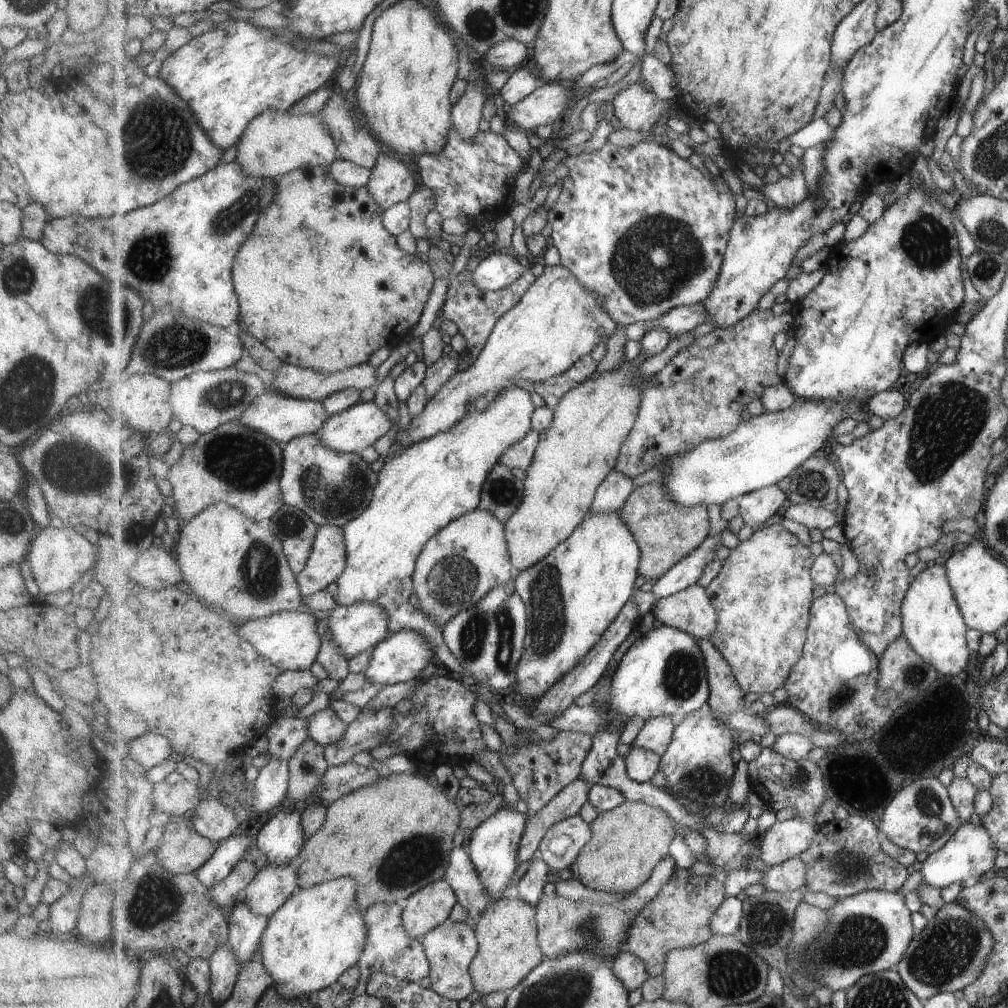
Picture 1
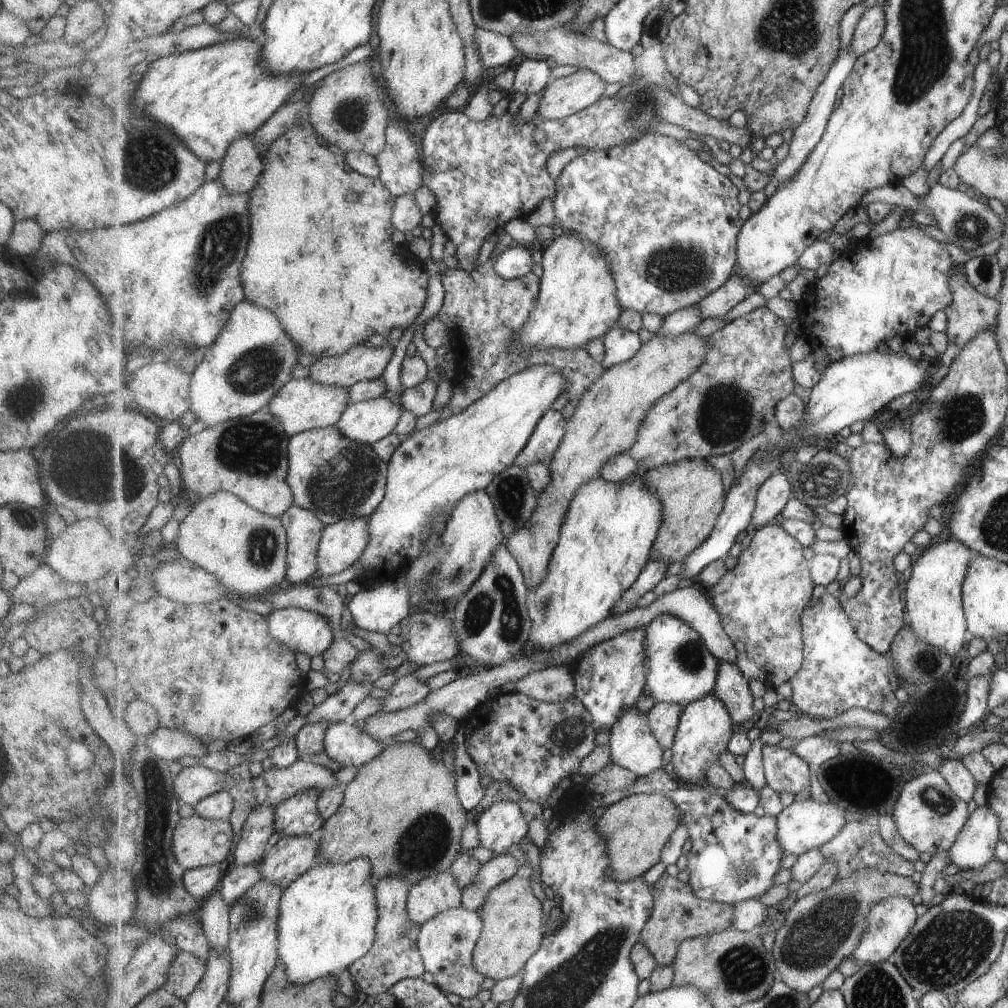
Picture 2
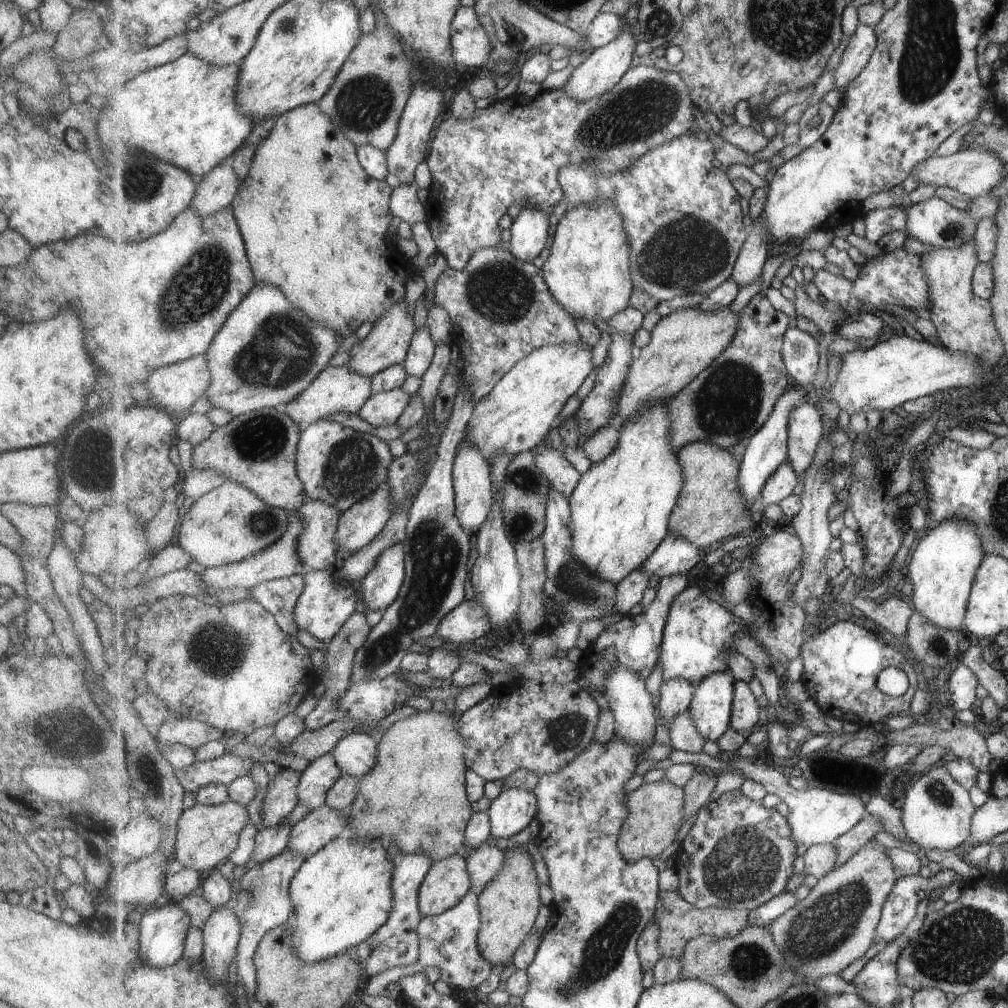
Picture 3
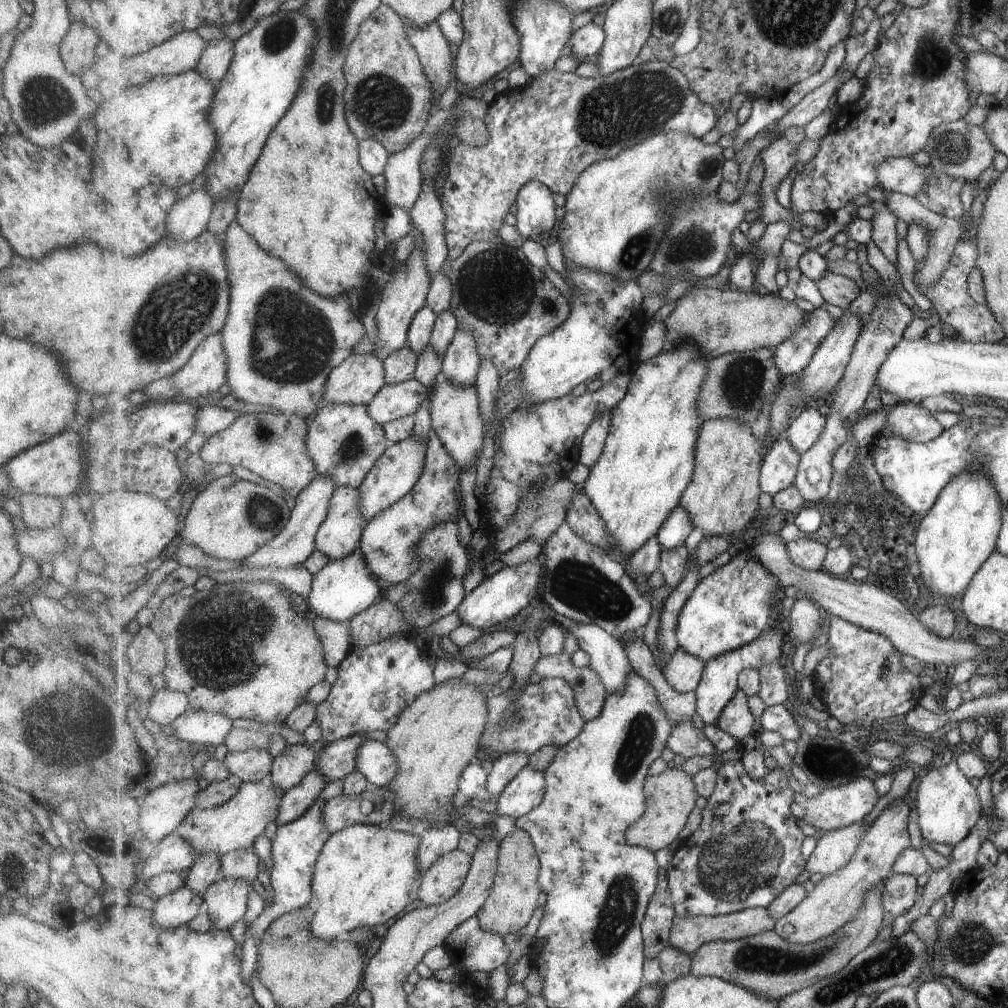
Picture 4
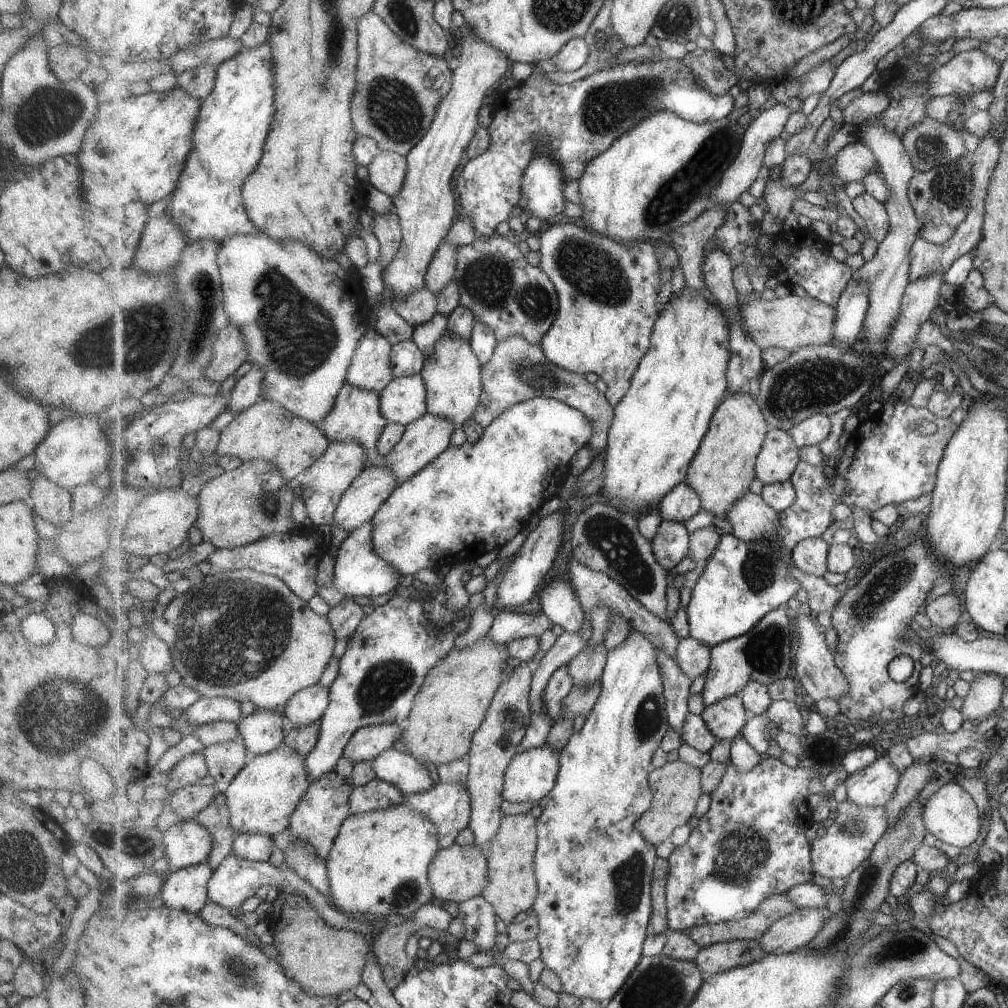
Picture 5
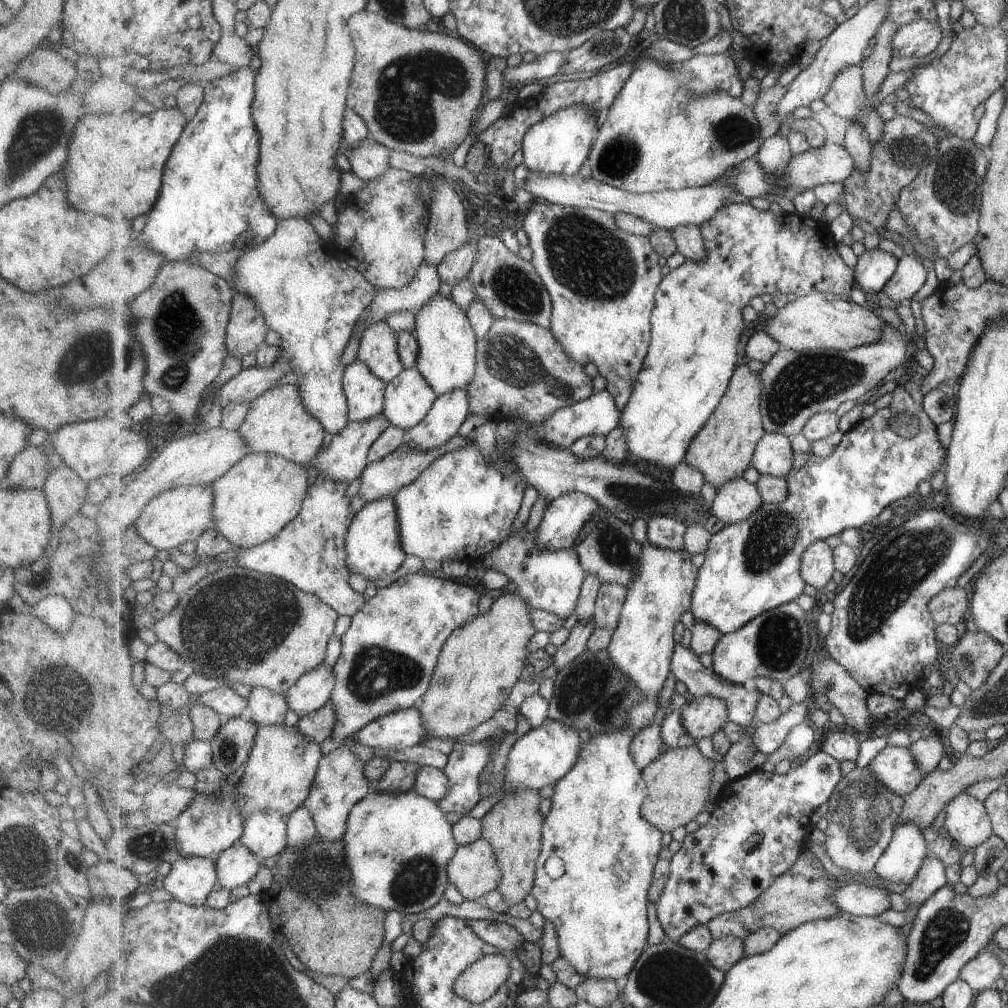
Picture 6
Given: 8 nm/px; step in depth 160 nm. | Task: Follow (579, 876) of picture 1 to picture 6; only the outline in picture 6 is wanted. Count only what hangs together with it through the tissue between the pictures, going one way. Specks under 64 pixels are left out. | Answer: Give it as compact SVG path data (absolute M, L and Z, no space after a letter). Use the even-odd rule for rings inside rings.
M697 746L670 748L642 769L649 788L649 796L643 803L643 816L663 832L671 832L689 824L710 801L714 781L715 762L703 756Z

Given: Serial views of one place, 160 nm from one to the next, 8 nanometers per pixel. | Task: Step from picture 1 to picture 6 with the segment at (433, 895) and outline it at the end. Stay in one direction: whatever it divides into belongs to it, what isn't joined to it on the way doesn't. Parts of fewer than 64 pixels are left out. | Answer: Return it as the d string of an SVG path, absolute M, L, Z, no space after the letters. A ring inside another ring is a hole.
M483 836L470 845L460 845L457 854L448 864L450 882L459 889L462 896L467 900L478 901L486 894L496 891L503 875L502 866L499 864L494 846Z

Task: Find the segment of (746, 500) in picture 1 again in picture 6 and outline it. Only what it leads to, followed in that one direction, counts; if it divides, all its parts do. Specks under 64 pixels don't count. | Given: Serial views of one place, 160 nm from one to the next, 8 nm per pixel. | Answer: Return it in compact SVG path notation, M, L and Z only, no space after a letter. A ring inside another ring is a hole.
M765 433L757 445L752 465L761 471L778 477L785 477L794 465L792 440L783 433Z

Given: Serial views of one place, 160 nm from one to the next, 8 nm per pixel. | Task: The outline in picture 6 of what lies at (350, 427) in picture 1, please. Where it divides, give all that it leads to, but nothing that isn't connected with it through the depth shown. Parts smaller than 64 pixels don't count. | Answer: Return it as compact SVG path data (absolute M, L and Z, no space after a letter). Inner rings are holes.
M415 366L406 368L386 386L384 413L391 425L409 432L430 413L438 394Z

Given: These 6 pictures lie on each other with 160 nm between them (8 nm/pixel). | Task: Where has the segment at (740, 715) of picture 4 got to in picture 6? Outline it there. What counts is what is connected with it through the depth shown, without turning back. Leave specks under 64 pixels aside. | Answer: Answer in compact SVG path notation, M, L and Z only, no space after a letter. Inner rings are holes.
M693 697L680 712L685 728L694 739L713 736L730 720L730 708L723 699Z

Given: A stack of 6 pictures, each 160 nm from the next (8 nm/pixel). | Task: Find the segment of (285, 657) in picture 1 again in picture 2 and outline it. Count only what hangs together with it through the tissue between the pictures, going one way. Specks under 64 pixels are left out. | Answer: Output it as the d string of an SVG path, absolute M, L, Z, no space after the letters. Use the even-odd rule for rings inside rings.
M287 607L273 610L267 616L271 634L282 644L288 646L296 656L307 653L311 658L323 654L335 642L334 630L330 620L320 612L303 607Z

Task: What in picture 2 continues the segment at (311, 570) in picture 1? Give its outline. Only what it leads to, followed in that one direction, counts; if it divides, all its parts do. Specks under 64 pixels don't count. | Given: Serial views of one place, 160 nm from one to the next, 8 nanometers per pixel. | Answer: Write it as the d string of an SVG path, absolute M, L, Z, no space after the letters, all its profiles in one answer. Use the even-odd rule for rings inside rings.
M370 517L341 519L323 531L318 550L319 577L333 577L351 568L367 550Z

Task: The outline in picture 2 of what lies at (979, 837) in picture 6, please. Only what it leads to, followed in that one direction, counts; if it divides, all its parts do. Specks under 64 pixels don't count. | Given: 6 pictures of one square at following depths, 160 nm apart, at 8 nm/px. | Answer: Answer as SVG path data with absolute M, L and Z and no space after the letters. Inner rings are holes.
M937 769L917 774L911 782L907 782L893 812L903 838L919 852L928 852L930 855L942 850L949 851L957 842L971 814L967 801L959 798L943 773Z

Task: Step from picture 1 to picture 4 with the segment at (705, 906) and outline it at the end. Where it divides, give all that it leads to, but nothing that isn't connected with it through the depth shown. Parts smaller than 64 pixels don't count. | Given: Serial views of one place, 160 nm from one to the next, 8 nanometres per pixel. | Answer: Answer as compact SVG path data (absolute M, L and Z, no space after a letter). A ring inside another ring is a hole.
M754 907L741 910L732 914L720 916L679 916L675 914L673 920L673 929L670 933L671 946L675 946L677 950L694 956L703 944L714 941L735 941L743 938L761 934L774 930L776 926L775 918L771 918L770 911L764 907Z

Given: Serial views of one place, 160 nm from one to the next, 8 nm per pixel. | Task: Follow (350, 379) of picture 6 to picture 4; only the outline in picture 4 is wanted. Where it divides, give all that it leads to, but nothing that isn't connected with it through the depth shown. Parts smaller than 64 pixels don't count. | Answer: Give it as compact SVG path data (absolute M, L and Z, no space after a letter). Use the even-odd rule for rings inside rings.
M353 404L323 405L319 410L318 415L316 416L314 421L309 423L309 433L307 436L307 454L311 456L311 462L315 462L315 470L317 470L316 476L325 476L325 478L333 480L333 482L337 484L337 488L359 489L368 478L368 475L374 469L375 464L377 464L377 462L383 457L383 454L386 454L388 448L389 448L389 443L386 438L386 432L384 431L384 426L379 424L379 422L375 422L375 420L371 418L371 414L368 411L367 405L365 404L361 404L361 406L353 406Z

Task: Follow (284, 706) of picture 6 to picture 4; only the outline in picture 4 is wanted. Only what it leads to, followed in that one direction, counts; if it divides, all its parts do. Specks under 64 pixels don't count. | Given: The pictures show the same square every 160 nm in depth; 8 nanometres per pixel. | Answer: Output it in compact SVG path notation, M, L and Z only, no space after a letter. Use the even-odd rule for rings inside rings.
M251 748L247 751L228 751L223 762L231 776L238 776L242 782L259 782L271 776L274 759L269 750Z

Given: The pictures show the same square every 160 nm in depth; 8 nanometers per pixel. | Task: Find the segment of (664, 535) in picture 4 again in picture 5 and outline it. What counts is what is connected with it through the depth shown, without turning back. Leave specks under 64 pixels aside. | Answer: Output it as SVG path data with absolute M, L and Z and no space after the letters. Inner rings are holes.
M683 483L663 500L659 508L665 522L687 522L702 508L702 499L689 484Z

